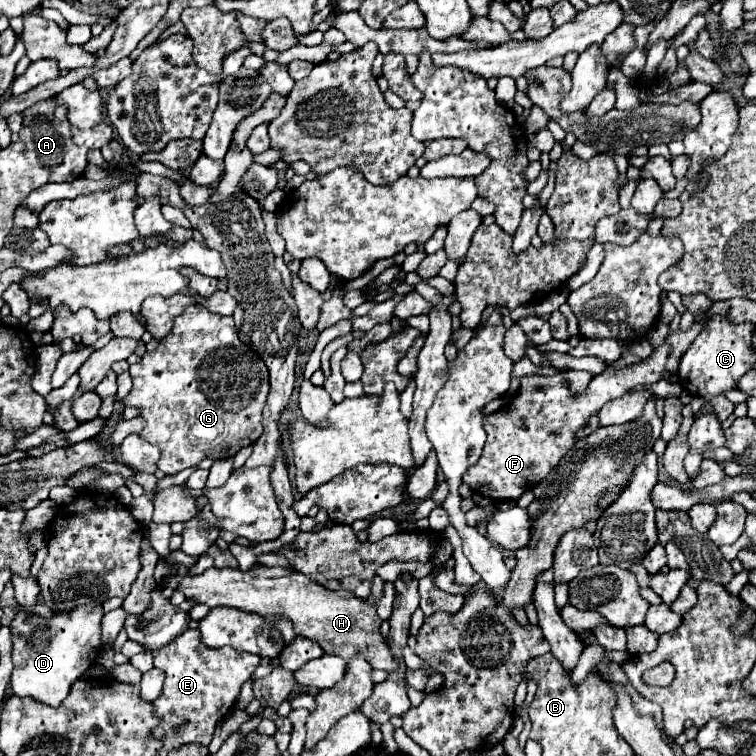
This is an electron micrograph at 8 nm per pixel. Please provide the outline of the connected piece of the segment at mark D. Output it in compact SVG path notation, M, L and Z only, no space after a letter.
M84 605L70 613L54 613L52 617L30 615L18 611L10 623L12 633L12 691L18 697L34 697L46 705L58 707L70 693L72 683L92 667L102 649L100 621L102 605Z

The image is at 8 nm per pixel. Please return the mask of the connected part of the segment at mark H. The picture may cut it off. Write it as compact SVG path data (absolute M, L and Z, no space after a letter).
M212 567L202 575L184 575L176 591L182 591L186 599L208 607L228 605L262 617L286 617L292 621L296 635L316 641L328 655L338 655L342 659L362 655L374 669L384 669L386 673L398 669L398 661L380 633L382 619L376 615L374 605L354 597L354 593L324 589L288 567L252 567L250 571Z

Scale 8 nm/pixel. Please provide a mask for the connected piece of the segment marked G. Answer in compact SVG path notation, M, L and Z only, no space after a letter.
M190 305L190 309L186 309L186 313L178 315L174 319L174 327L172 331L160 339L158 347L154 351L148 351L140 363L136 365L130 365L130 375L132 375L132 391L122 399L122 405L126 407L140 407L142 409L142 417L146 421L146 427L140 431L140 437L144 437L148 443L152 445L158 445L160 449L160 461L158 461L158 469L164 471L166 475L174 475L174 473L180 473L188 467L194 467L198 465L202 459L228 459L228 457L234 457L242 447L248 447L252 445L260 435L262 435L262 407L266 403L266 397L268 397L268 369L266 365L262 363L260 355L246 343L240 341L238 333L236 333L236 327L234 327L234 319L232 317L224 317L224 315L216 315L216 313L210 313L206 307L202 305Z

